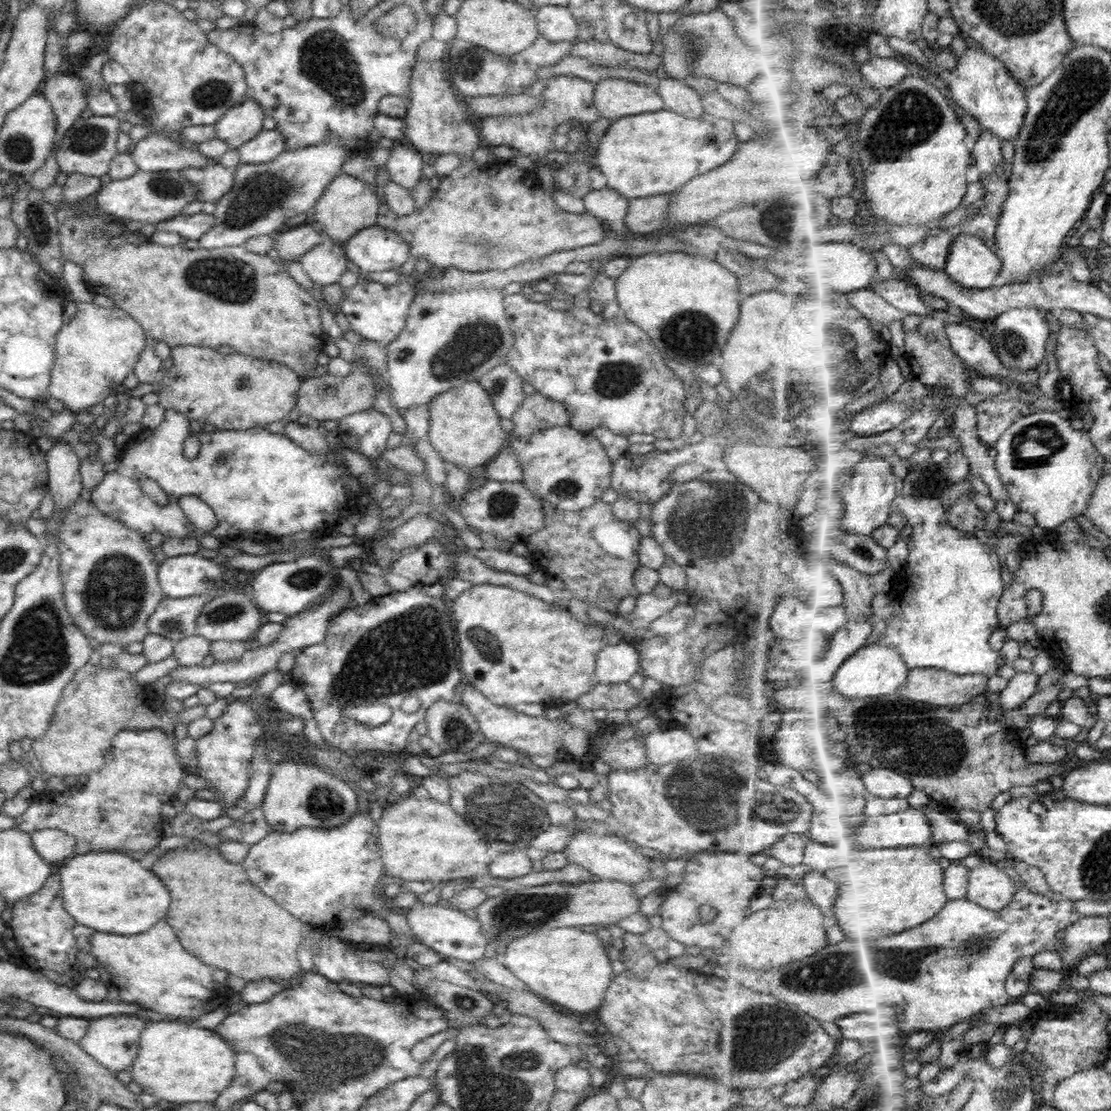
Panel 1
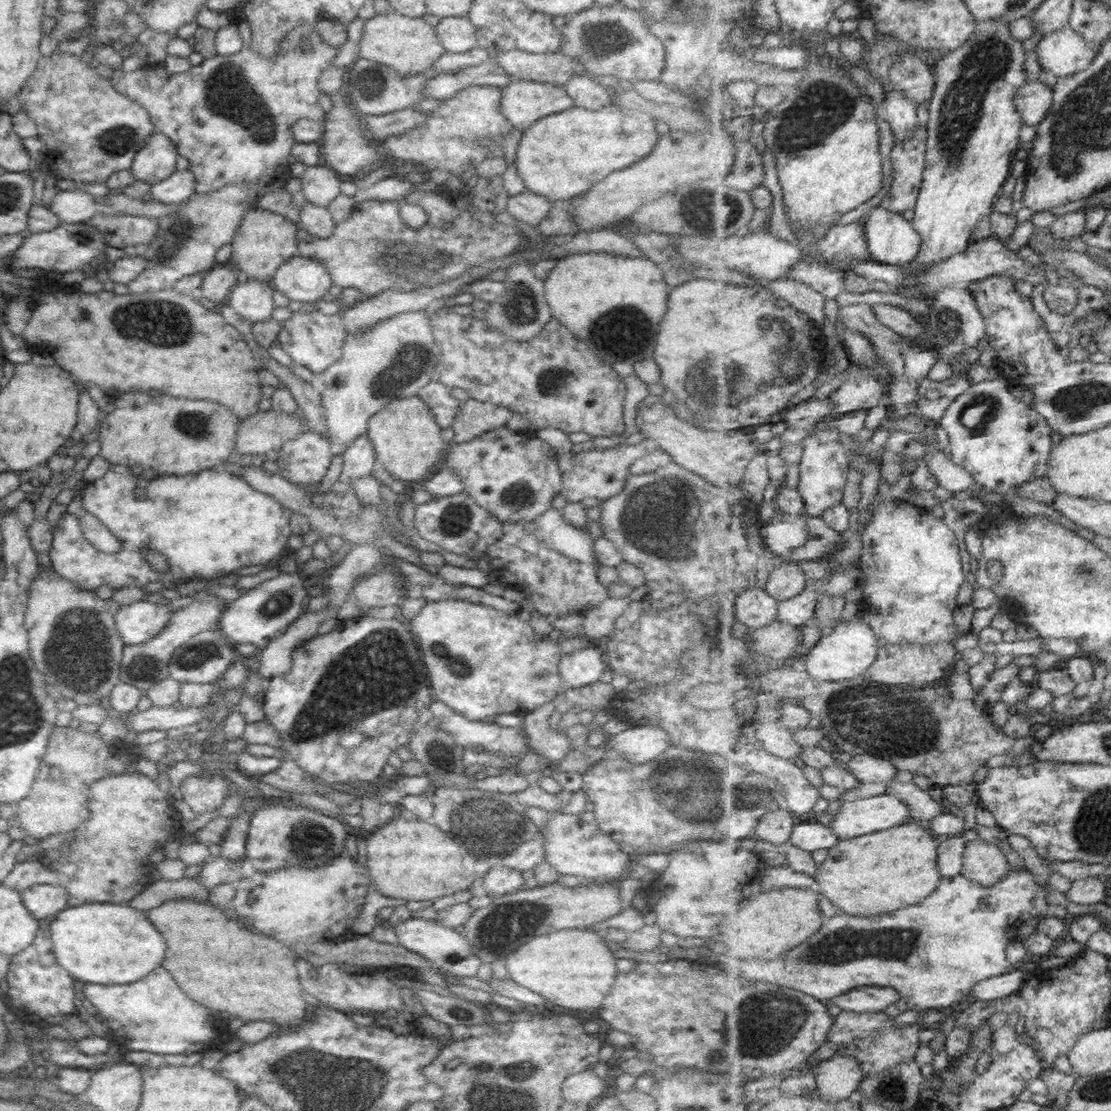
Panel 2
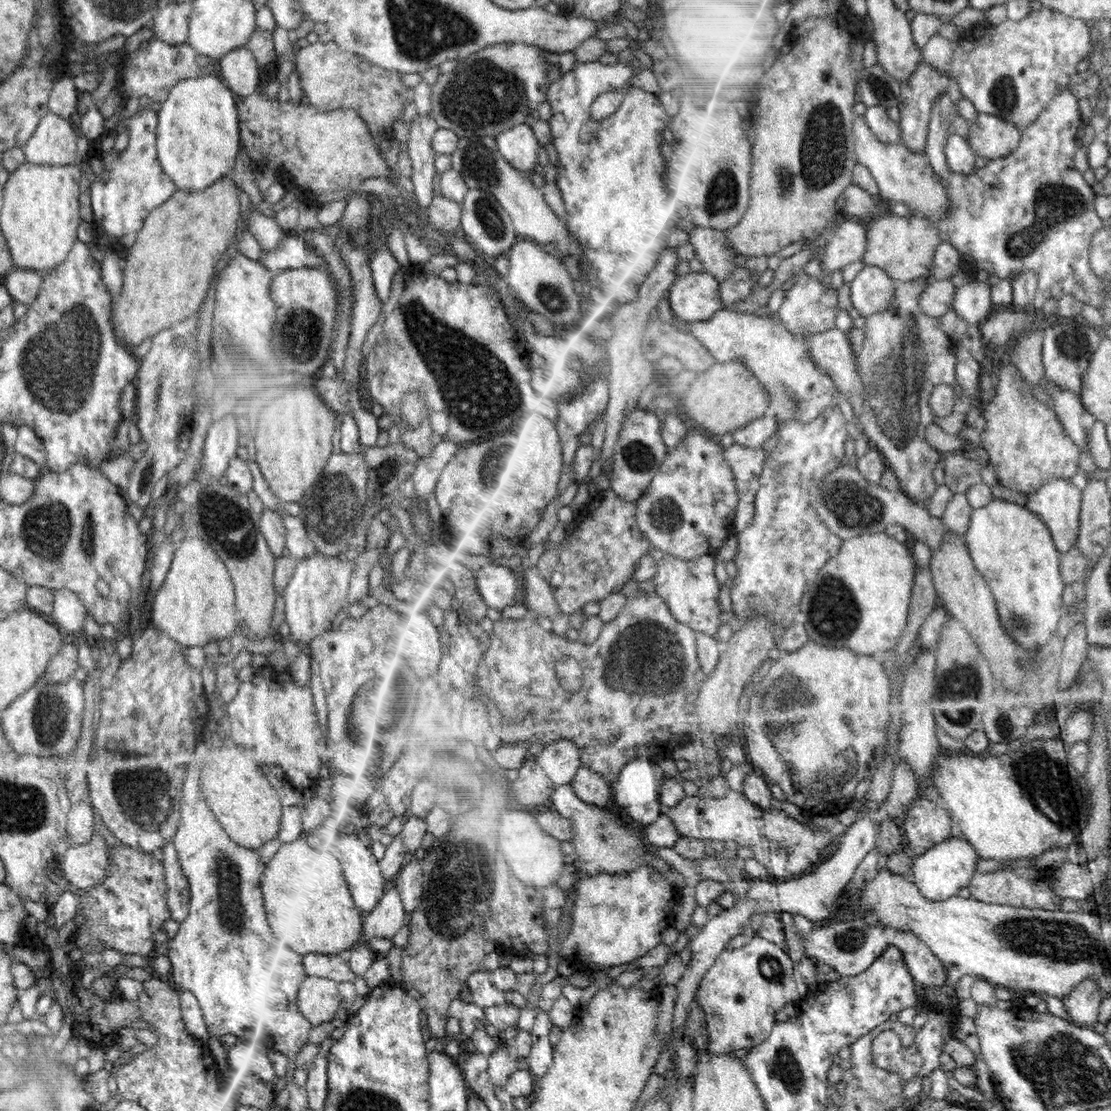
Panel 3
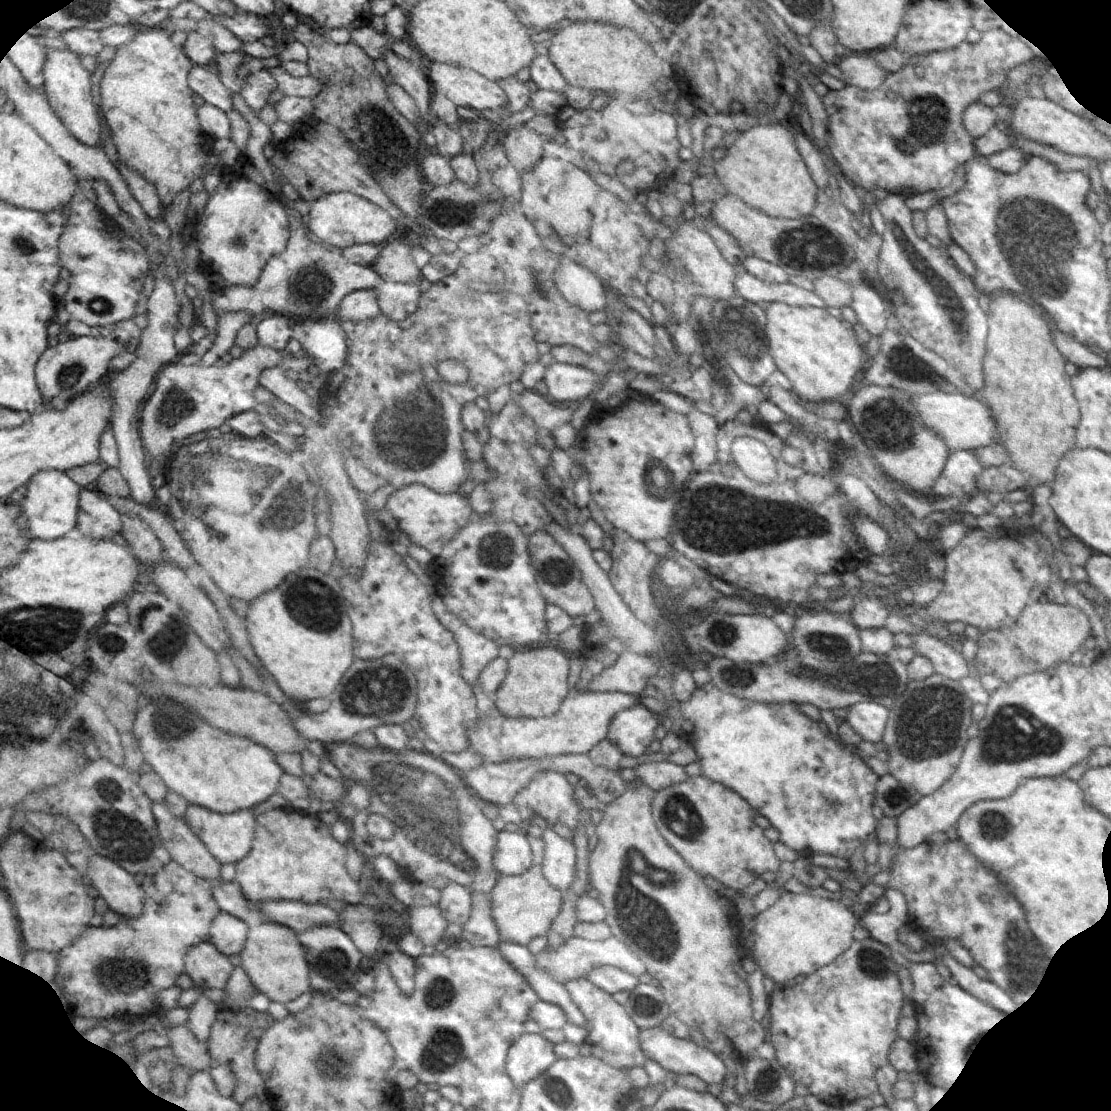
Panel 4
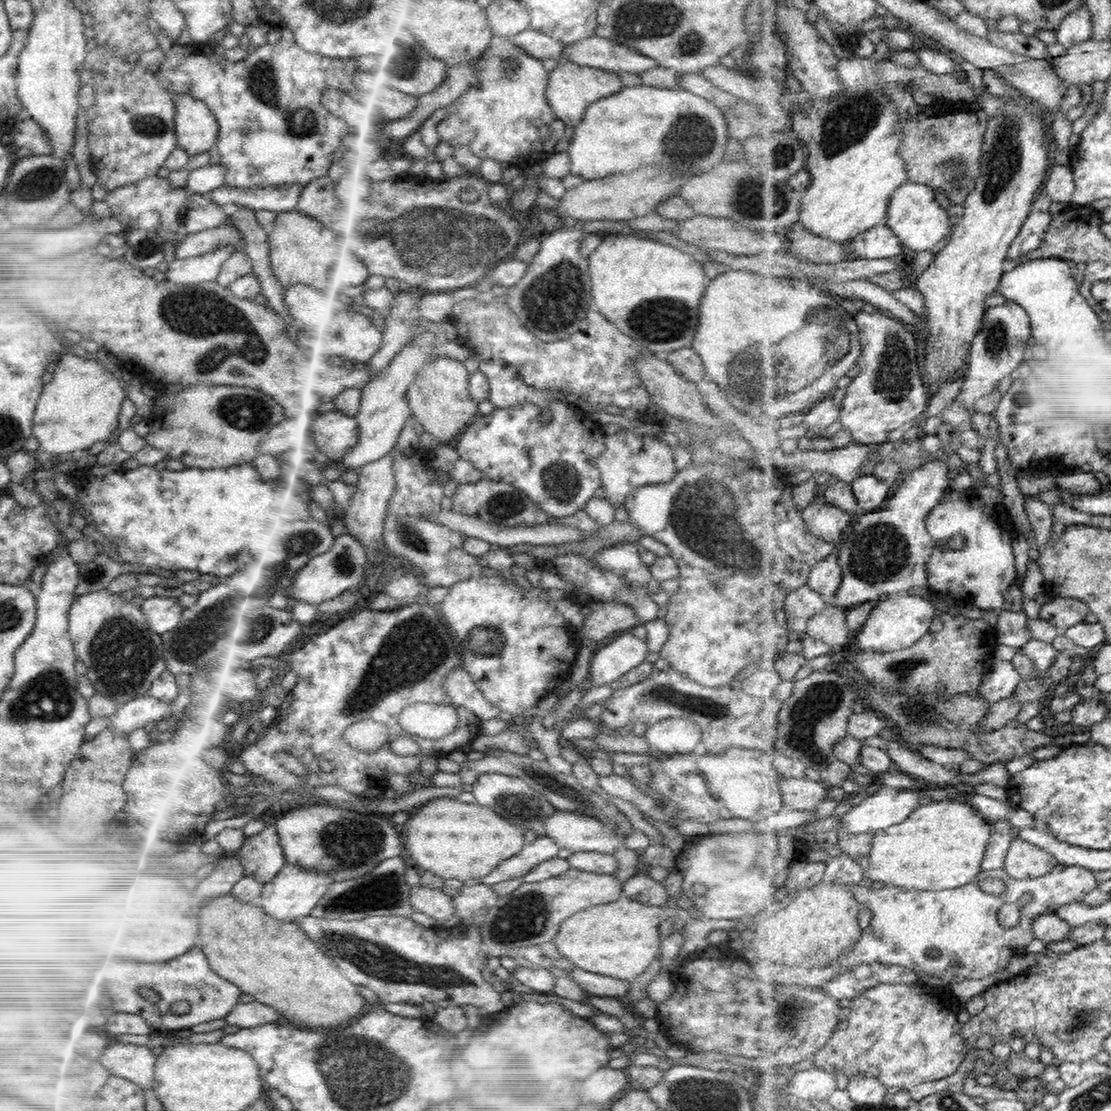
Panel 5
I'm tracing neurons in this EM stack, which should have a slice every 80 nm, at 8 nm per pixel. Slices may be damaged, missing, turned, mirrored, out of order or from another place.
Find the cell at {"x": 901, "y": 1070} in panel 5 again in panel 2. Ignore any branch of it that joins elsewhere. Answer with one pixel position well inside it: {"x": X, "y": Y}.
{"x": 874, "y": 1038}

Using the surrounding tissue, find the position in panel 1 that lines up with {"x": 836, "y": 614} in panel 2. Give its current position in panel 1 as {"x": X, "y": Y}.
{"x": 871, "y": 627}

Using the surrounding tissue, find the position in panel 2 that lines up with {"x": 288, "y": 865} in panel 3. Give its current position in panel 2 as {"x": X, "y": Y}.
{"x": 841, "y": 885}

